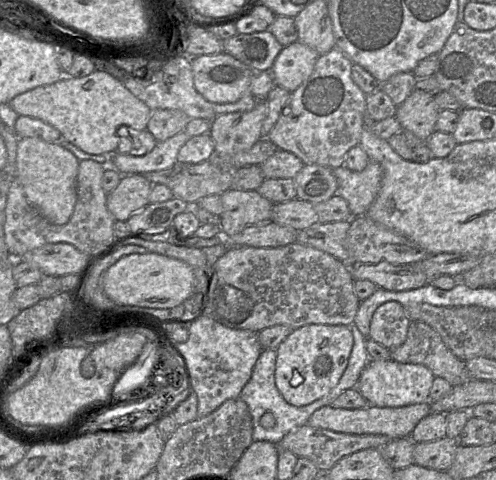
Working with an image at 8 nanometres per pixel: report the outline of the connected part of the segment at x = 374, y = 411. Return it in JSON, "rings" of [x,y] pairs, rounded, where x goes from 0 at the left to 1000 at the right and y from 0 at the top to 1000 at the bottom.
{"rings":[[[867,838],[831,842],[810,848],[762,848],[742,844],[734,850],[696,852],[655,844],[637,854],[621,873],[619,883],[629,890],[661,894],[700,904],[766,904],[788,917],[827,910],[843,879],[871,860]]]}

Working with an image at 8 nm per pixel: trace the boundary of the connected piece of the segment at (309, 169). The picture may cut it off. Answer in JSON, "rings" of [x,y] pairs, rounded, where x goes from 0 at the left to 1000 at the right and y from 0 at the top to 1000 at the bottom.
{"rings":[[[613,342],[593,377],[597,410],[631,425],[659,419],[681,394],[669,352],[641,342]]]}

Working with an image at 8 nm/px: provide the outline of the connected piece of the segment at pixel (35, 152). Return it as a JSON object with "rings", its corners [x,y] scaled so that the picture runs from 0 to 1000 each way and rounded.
{"rings":[[[75,285],[36,290],[30,375],[42,383],[56,419],[105,467],[133,467],[149,442],[159,338],[145,317],[119,298]]]}

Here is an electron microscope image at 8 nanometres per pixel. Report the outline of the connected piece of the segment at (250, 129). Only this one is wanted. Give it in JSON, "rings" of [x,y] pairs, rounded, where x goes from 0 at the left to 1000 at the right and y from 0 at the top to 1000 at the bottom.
{"rings":[[[536,208],[506,231],[450,235],[425,252],[423,283],[431,294],[435,323],[466,323],[504,310],[528,288],[528,260],[538,240]]]}

